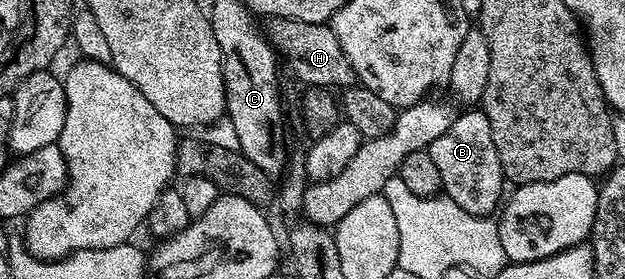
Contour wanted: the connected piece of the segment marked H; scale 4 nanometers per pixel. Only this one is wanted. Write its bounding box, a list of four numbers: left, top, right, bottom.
[266,18,357,89]

